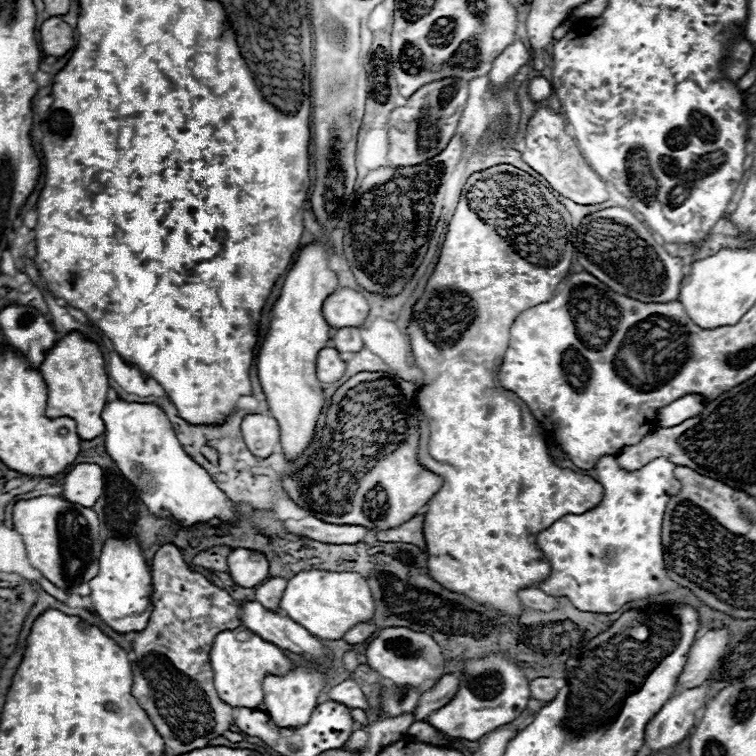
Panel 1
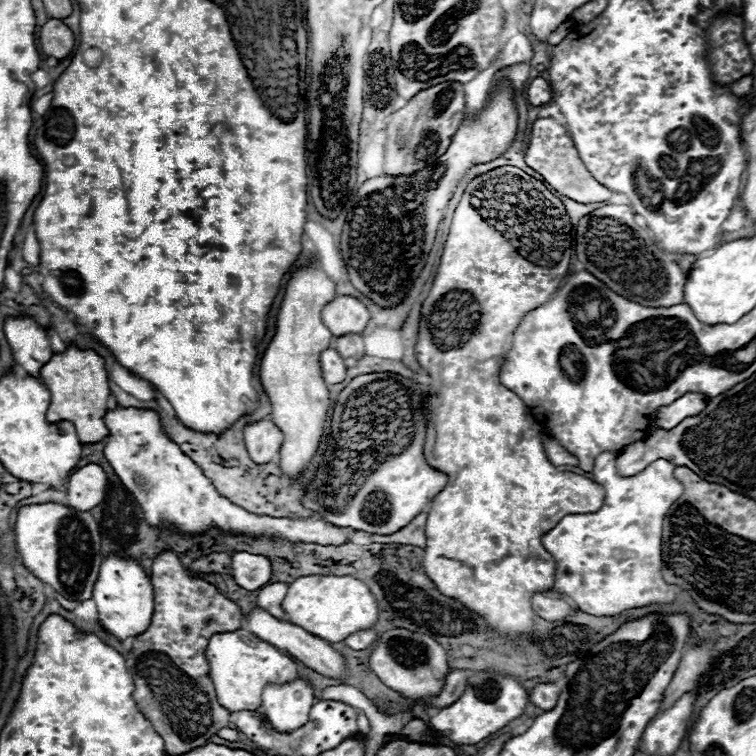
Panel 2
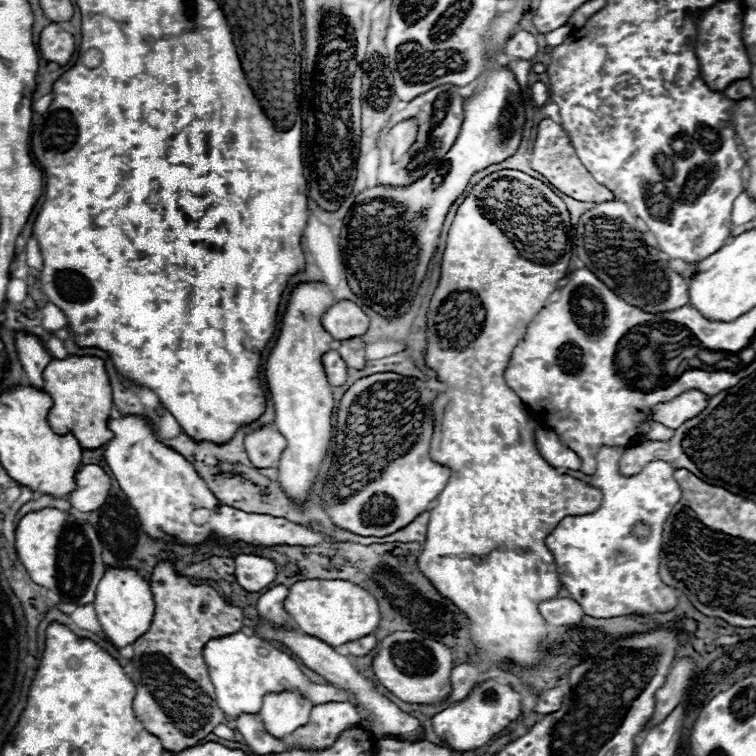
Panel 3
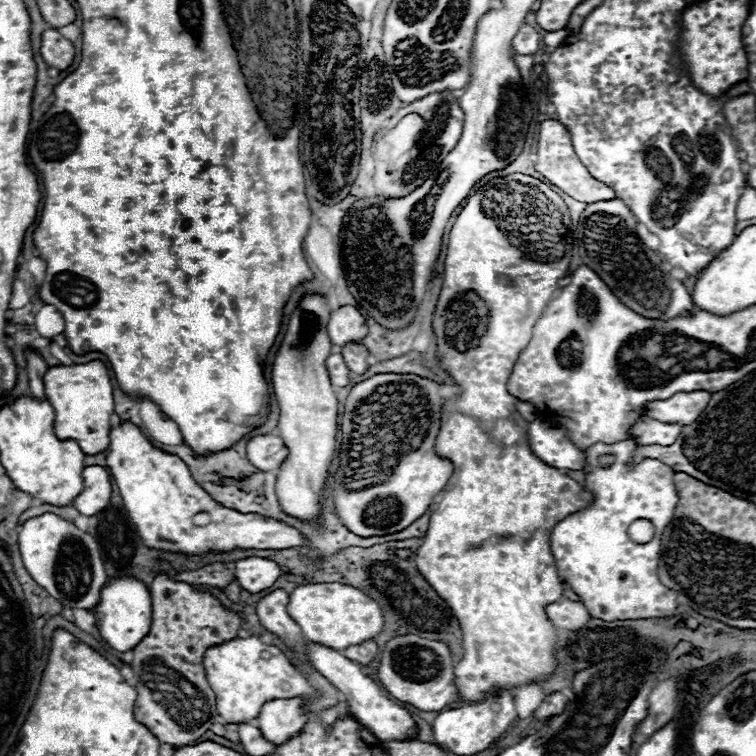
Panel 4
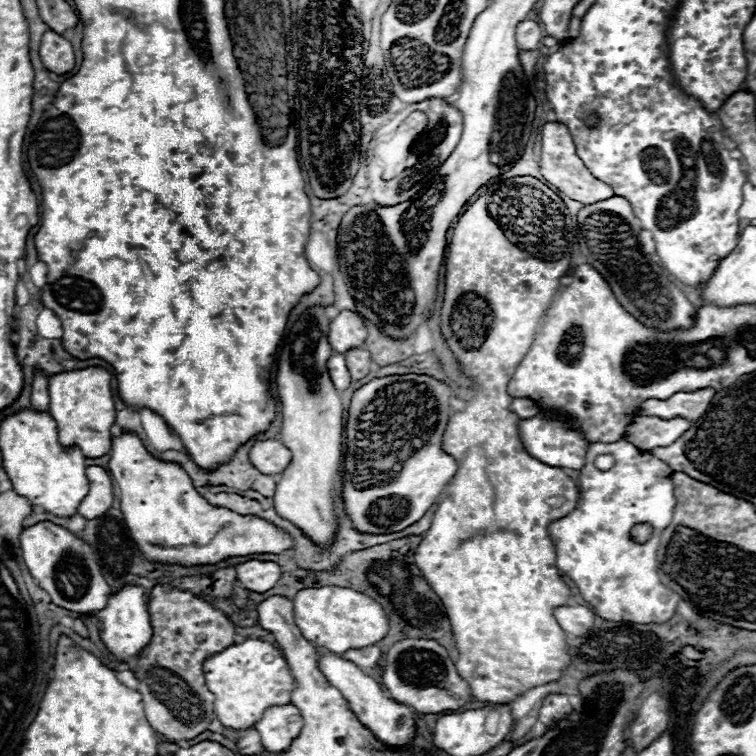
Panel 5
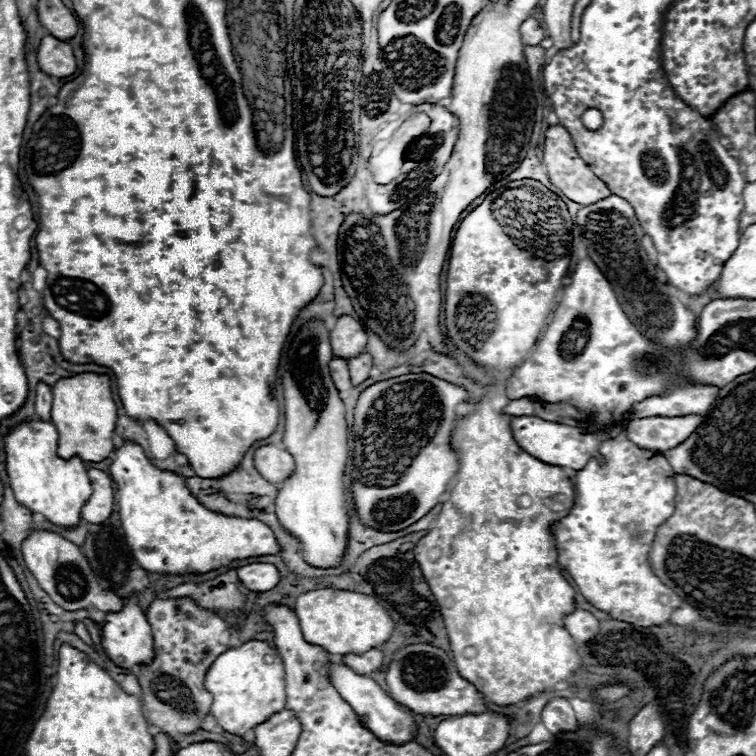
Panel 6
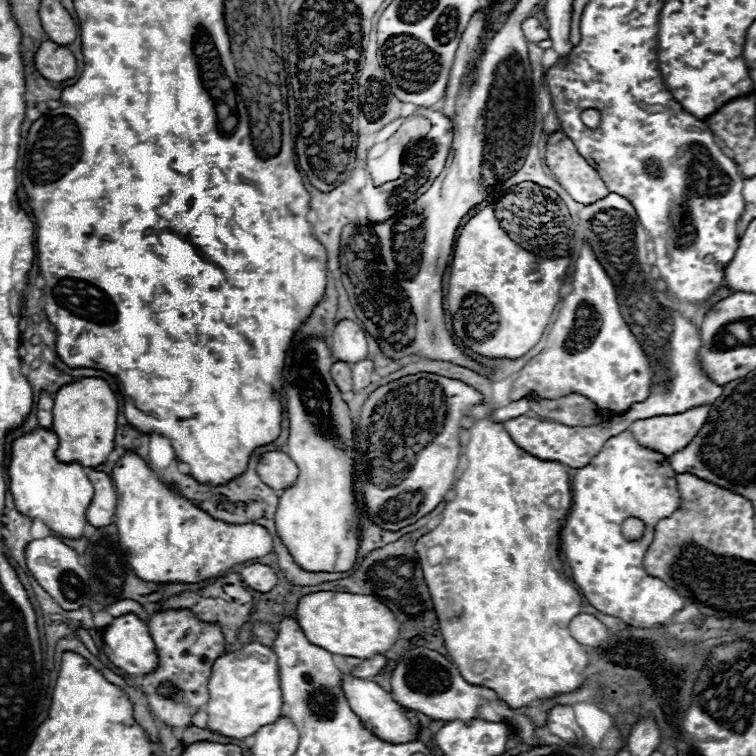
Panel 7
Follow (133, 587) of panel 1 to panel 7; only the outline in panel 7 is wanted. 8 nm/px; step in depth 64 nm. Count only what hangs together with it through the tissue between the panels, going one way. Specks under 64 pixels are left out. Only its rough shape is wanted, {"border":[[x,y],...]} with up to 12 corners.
{"border":[[134,614],[106,628],[104,654],[128,676],[158,666],[148,626]]}

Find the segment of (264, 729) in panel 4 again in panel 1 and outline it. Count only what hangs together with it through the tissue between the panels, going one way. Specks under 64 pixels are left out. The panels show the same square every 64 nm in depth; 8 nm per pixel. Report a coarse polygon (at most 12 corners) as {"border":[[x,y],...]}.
{"border":[[324,672],[266,676],[258,710],[280,728],[310,720]]}

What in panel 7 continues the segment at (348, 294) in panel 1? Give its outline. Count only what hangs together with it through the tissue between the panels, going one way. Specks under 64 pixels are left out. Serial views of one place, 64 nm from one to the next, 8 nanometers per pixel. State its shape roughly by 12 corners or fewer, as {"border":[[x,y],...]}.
{"border":[[350,320],[336,324],[332,356],[356,364],[368,356],[366,332]]}

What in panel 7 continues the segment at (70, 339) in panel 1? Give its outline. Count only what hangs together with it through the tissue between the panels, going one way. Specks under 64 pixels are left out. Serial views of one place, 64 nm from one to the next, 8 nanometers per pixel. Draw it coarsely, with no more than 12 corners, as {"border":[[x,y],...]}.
{"border":[[84,378],[54,396],[56,458],[100,466],[114,450],[118,402]]}

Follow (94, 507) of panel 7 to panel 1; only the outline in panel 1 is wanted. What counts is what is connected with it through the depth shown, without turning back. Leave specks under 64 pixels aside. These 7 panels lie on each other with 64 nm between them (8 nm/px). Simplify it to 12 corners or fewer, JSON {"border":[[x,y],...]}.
{"border":[[76,464],[64,480],[64,498],[92,508],[102,496],[98,464]]}

